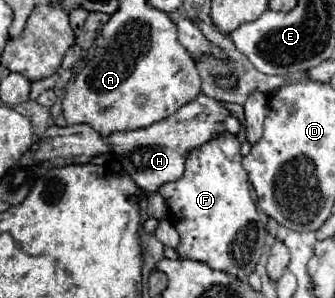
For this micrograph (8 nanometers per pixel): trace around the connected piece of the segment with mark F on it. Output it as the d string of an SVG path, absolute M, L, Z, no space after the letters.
M219 134L219 138L211 138L199 150L191 150L185 160L185 174L175 182L167 182L157 192L167 198L169 220L181 238L175 248L179 258L197 260L211 270L247 280L259 262L267 230L249 194L249 178L241 160L237 134Z

